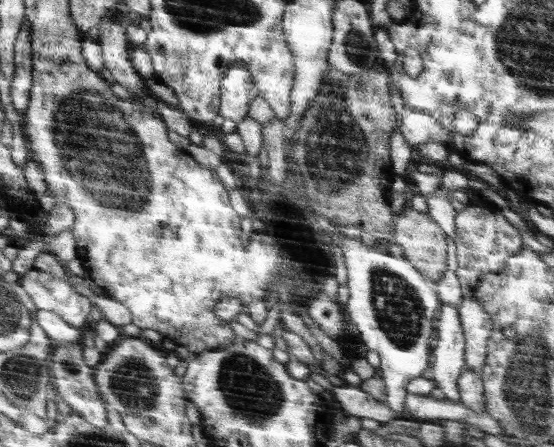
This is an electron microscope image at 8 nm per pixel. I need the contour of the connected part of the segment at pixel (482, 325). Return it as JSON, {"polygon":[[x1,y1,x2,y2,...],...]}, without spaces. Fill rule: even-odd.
{"polygon":[[474,296,463,298,458,310,465,340,465,366,478,371,487,359,493,319]]}

